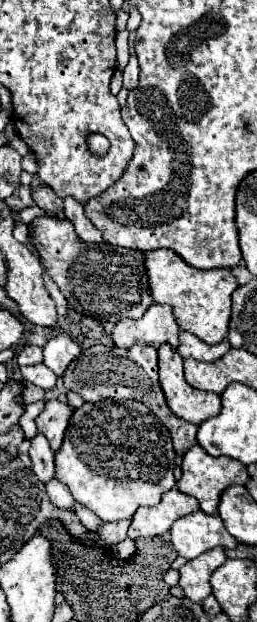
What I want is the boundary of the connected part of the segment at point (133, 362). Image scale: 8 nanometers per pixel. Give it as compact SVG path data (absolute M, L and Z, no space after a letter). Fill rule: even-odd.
M96 344L86 350L70 364L70 368L62 376L64 386L72 392L78 392L84 402L96 404L104 398L118 398L118 400L140 400L144 406L148 406L170 430L174 450L178 456L184 456L192 446L198 444L196 432L198 426L190 424L176 414L166 404L166 396L160 388L158 380L158 352L152 346L132 346L132 348L118 348L118 346L104 346Z

